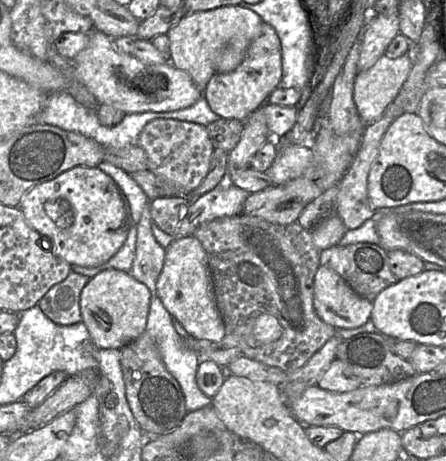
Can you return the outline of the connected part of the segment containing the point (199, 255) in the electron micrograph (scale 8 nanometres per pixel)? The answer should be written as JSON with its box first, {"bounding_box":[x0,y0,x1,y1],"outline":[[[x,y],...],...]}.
{"bounding_box":[156,236,225,342],"outline":[[[194,236],[174,239],[166,249],[164,266],[158,277],[156,288],[158,297],[166,310],[172,318],[183,325],[191,337],[211,342],[219,342],[225,337],[225,325],[215,301],[207,254],[200,241]]]}

